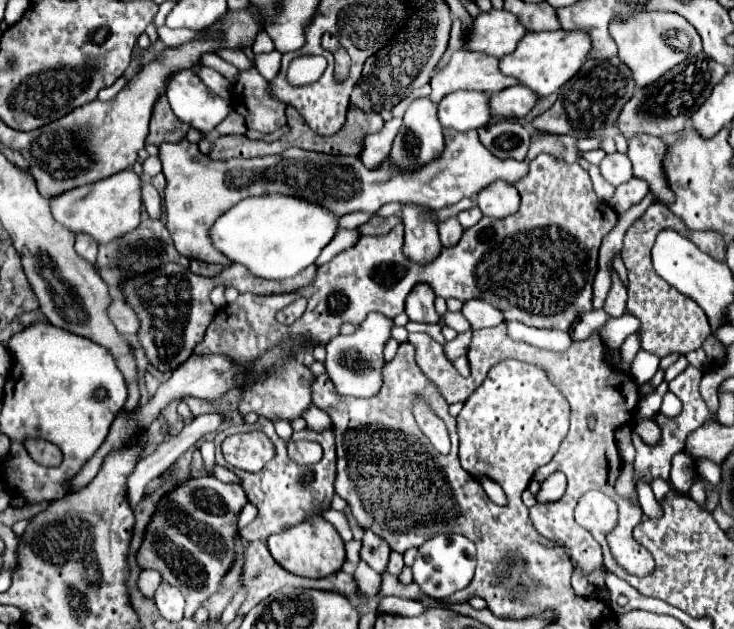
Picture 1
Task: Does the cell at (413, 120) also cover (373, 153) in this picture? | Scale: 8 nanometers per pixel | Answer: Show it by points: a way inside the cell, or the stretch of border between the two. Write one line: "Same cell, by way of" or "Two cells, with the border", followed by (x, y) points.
Two cells, with the border (388, 159), (394, 138), (396, 137), (396, 134), (398, 134), (400, 128), (402, 127), (403, 118)

